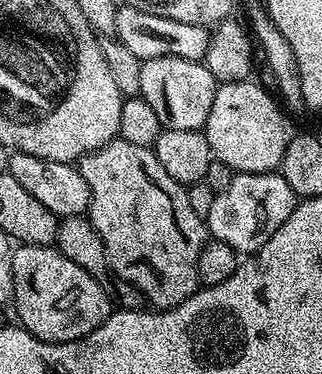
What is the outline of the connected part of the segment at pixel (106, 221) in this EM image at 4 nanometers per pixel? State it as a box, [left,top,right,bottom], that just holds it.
[77,138,209,310]

